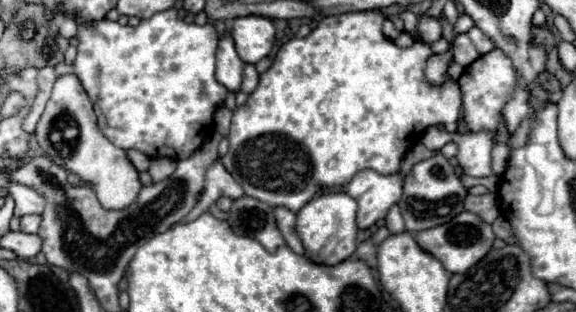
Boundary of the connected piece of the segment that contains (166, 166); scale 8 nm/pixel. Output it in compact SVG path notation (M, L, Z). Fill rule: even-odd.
M161 157L161 159L151 159L149 173L151 173L153 181L155 181L155 183L159 183L159 181L163 181L165 177L173 175L175 165L177 165L177 163L175 163L173 159L167 159L167 157Z

